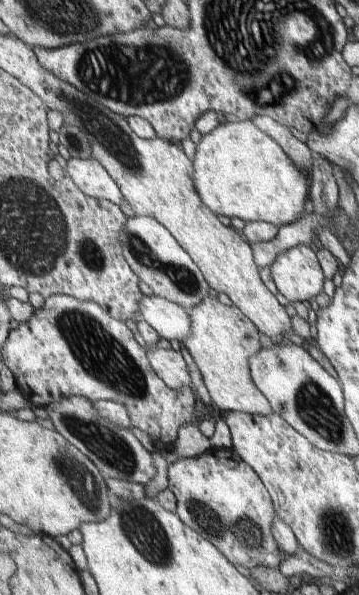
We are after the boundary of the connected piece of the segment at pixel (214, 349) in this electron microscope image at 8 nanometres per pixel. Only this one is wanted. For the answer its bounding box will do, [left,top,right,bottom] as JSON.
[184,297,274,415]

